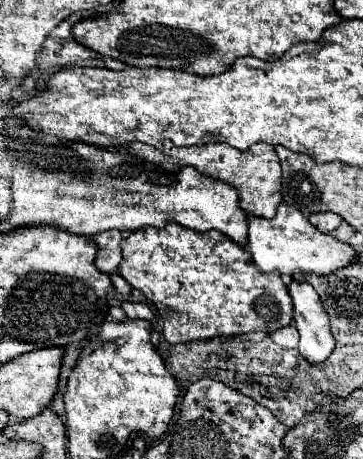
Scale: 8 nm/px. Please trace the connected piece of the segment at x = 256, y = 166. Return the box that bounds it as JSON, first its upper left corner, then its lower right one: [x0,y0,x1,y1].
[126,141,282,217]

